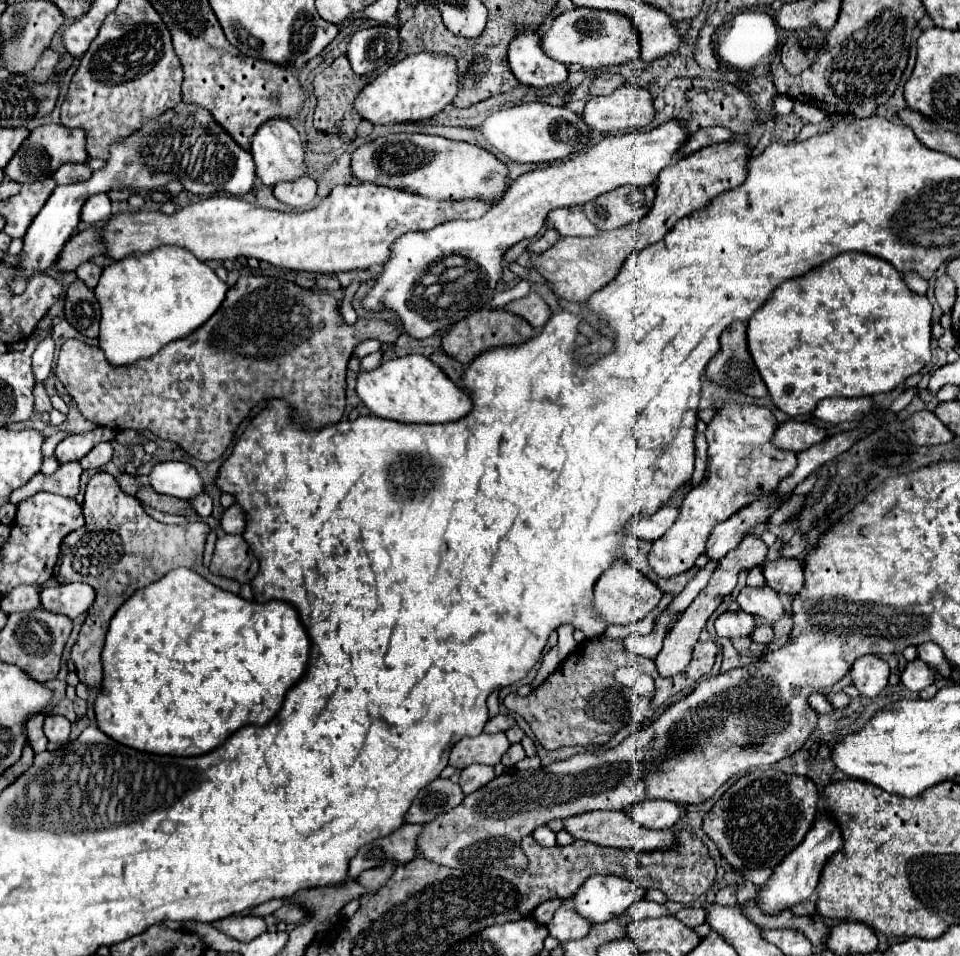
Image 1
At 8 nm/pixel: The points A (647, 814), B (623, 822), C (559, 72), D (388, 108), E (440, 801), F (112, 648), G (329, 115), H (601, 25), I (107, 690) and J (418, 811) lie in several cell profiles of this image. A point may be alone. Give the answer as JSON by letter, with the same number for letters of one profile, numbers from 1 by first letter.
{"A":1,"B":2,"C":3,"D":4,"E":5,"F":6,"G":7,"H":8,"I":6,"J":5}

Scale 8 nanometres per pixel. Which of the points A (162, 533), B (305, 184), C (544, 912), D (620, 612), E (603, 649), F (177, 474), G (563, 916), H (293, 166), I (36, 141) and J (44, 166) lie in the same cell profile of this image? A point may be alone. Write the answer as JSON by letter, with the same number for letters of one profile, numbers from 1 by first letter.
{"A":1,"B":2,"C":3,"D":4,"E":5,"F":6,"G":7,"H":8,"I":9,"J":9}

